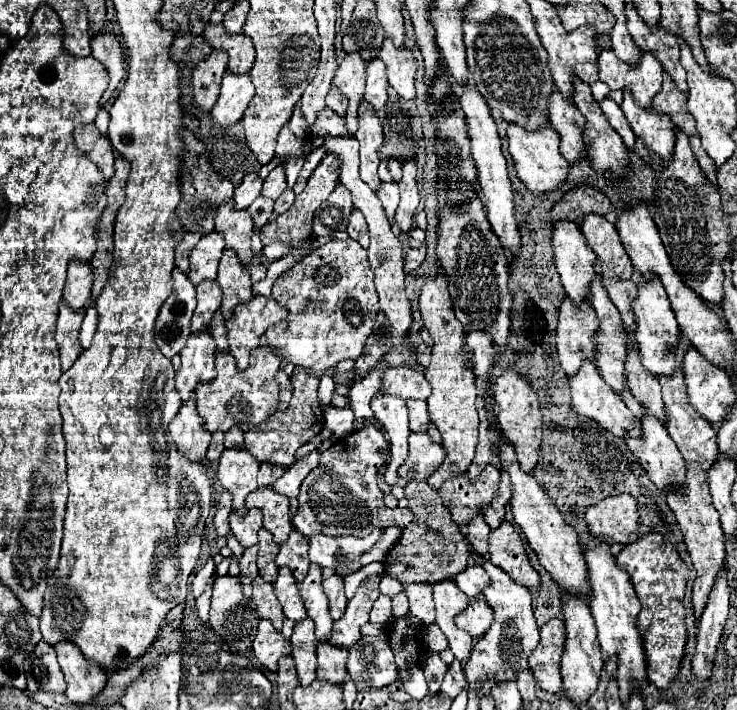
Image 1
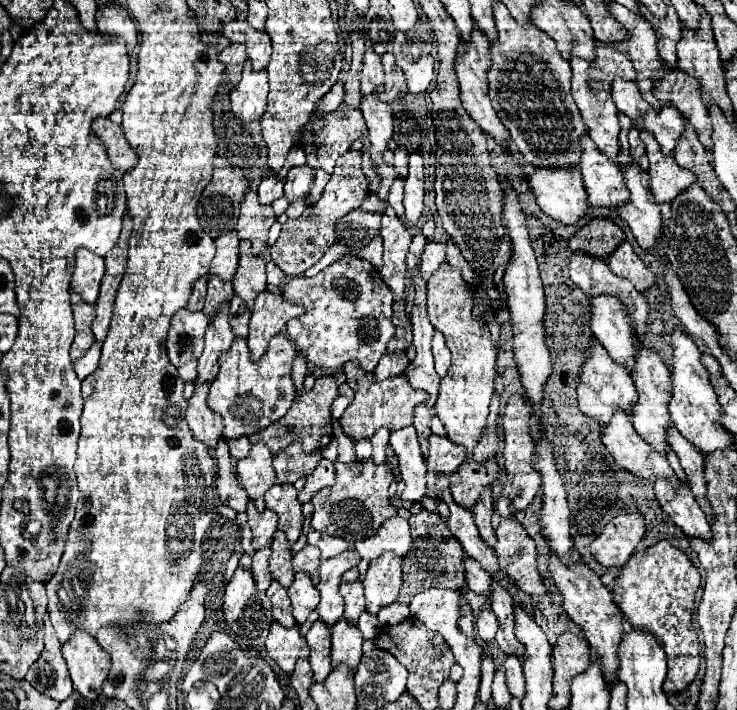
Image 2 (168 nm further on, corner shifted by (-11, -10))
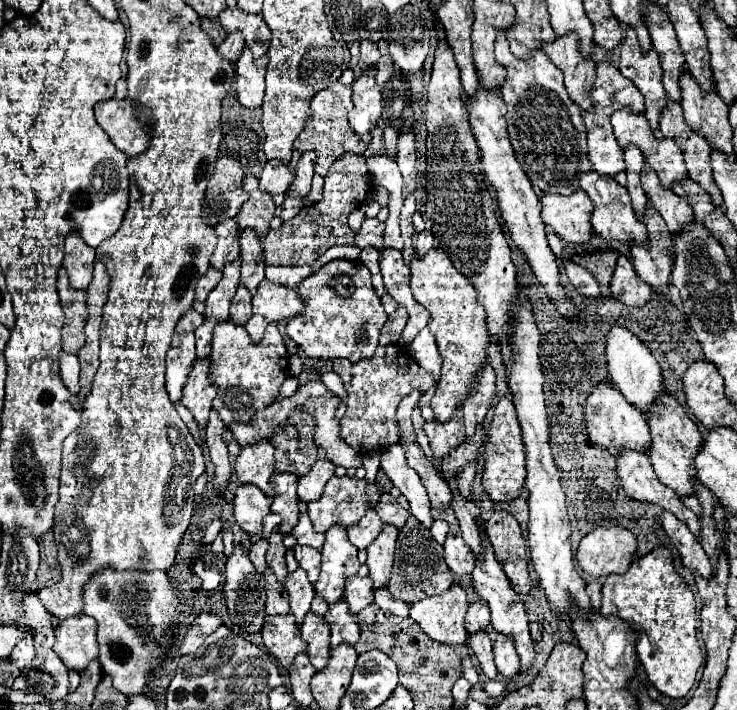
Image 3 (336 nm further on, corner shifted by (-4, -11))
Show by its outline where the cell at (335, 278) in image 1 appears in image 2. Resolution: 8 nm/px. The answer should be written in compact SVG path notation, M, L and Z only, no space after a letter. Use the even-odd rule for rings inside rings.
M348 255L348 259L340 259L336 263L332 263L330 267L326 267L324 271L320 271L316 277L294 277L292 281L288 281L284 285L284 297L288 301L296 301L298 305L302 305L306 309L306 313L302 317L296 317L288 323L288 335L292 339L292 343L298 347L298 351L316 367L322 369L338 369L342 367L346 361L358 361L360 365L364 365L364 369L374 371L380 357L386 351L386 343L392 339L394 335L394 325L392 325L392 291L388 291L388 287L384 287L384 281L380 279L380 273L376 267L372 267L372 263L352 257Z

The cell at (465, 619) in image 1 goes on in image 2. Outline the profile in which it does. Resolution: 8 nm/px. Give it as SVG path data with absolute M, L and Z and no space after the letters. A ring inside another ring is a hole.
M480 611L476 617L476 633L482 641L492 641L498 631L498 617L492 611Z

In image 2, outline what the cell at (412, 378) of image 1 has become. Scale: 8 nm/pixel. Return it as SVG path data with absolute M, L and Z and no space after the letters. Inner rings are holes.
M348 361L344 365L344 375L350 389L354 391L354 401L340 417L340 425L342 425L344 435L348 435L354 441L372 437L380 427L386 427L388 431L396 431L396 429L412 425L412 411L416 403L424 403L428 399L428 393L414 389L408 383L406 375L398 375L388 381L378 381L372 371L364 371L356 361Z

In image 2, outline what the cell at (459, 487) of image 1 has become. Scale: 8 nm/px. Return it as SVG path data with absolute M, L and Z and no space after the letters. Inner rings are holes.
M466 459L452 475L450 475L450 491L458 505L474 507L476 499L484 491L486 485L494 485L498 479L496 467L480 467L476 461Z

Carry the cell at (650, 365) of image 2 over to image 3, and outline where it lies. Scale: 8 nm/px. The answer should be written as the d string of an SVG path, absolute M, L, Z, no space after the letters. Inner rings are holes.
M661 392L655 404L649 406L647 412L647 424L651 432L651 446L647 448L647 456L653 464L653 470L657 478L673 488L677 496L689 496L693 494L693 478L695 478L695 468L693 468L693 456L697 454L701 446L701 432L697 424L687 416L685 408L677 402L677 398L671 392Z

